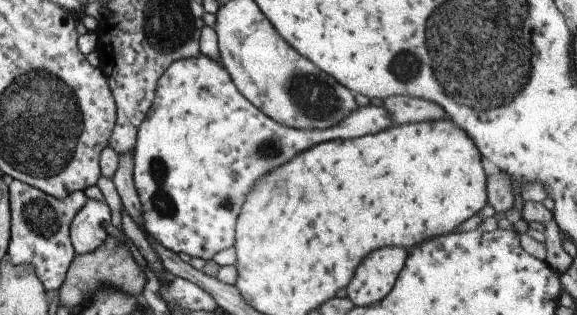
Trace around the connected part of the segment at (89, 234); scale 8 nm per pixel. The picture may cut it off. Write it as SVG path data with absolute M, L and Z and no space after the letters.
M87 199L70 222L70 243L75 255L95 250L107 236L103 226L110 220L105 202Z

